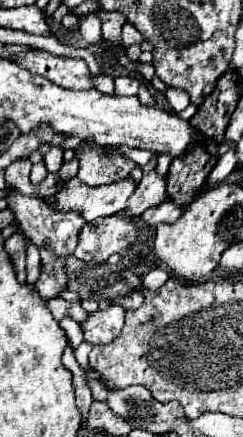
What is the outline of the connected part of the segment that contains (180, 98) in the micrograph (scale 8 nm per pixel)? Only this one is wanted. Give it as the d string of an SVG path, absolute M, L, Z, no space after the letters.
M166 88L164 96L170 104L190 104L190 96L184 90L178 90L178 88Z

